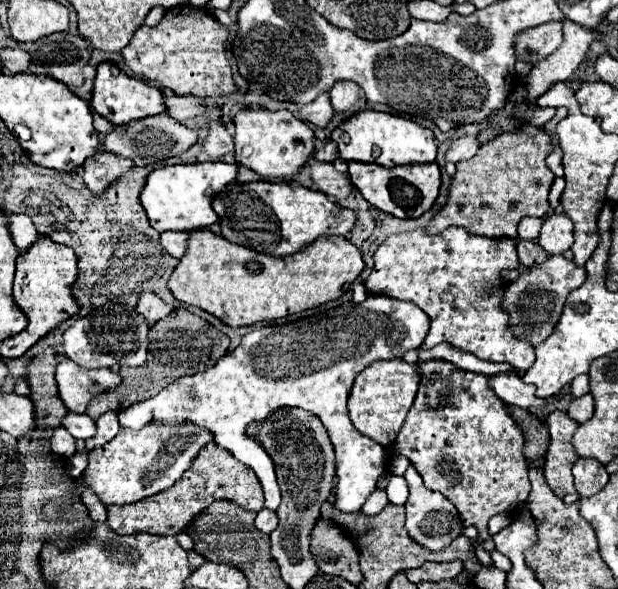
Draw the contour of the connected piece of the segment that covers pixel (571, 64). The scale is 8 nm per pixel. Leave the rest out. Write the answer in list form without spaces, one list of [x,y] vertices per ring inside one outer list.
[[[563,21],[563,43],[561,47],[537,63],[527,75],[527,101],[535,101],[543,95],[555,81],[569,81],[579,63],[583,61],[589,43],[599,37],[597,31],[585,31],[585,27],[577,27],[577,23]]]

